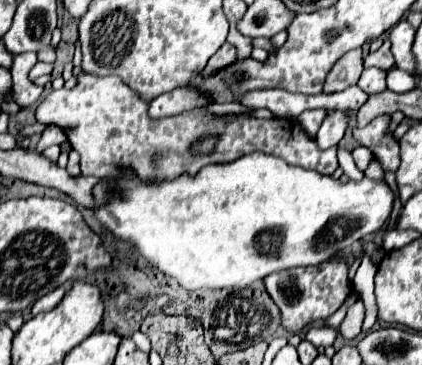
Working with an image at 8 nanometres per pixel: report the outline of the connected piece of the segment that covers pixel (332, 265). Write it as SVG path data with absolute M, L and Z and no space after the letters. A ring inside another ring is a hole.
M327 260L317 266L281 270L277 274L269 274L263 284L271 300L281 310L281 326L287 332L301 332L307 324L329 318L339 310L353 290L353 284L347 276L347 264L343 260Z

